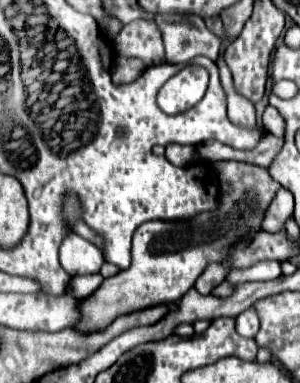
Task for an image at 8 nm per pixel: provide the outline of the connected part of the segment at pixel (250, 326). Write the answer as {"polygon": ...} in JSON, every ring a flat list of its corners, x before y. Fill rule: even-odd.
{"polygon":[[246,309,236,317,236,331,242,337,252,339,258,333,258,327,260,327,260,321,258,321,258,315,254,309]]}

